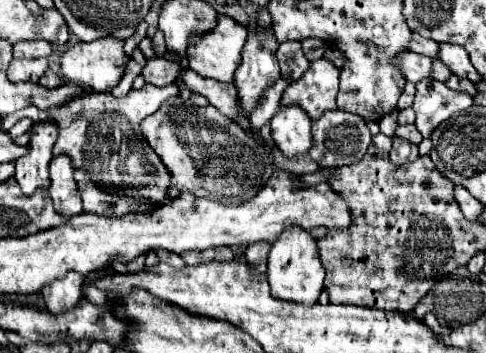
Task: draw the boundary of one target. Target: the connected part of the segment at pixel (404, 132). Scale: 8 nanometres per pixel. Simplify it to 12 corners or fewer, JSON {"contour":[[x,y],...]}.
{"contour":[[402,125],[396,129],[396,137],[408,139],[418,145],[418,135],[416,125]]}

